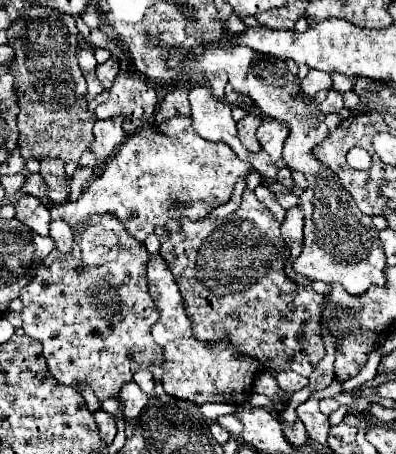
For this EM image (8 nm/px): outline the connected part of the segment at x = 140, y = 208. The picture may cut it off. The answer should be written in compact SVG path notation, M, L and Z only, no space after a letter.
M179 115L179 117L173 117L173 119L157 125L157 127L147 125L139 133L135 131L133 135L129 135L129 139L105 163L105 169L103 169L101 177L93 179L83 189L83 193L77 201L51 205L49 213L51 213L53 219L61 217L63 221L67 221L73 227L87 223L97 213L99 215L113 213L117 219L123 221L127 231L143 243L145 237L151 235L155 231L155 227L165 225L165 221L169 217L189 217L193 221L205 219L211 209L215 209L215 207L219 207L219 205L223 205L231 199L235 183L243 175L249 175L249 173L251 173L251 165L245 163L245 161L239 161L239 157L235 155L235 151L231 151L231 147L227 147L225 143L205 141L203 137L199 137L193 131L191 117L181 117Z

